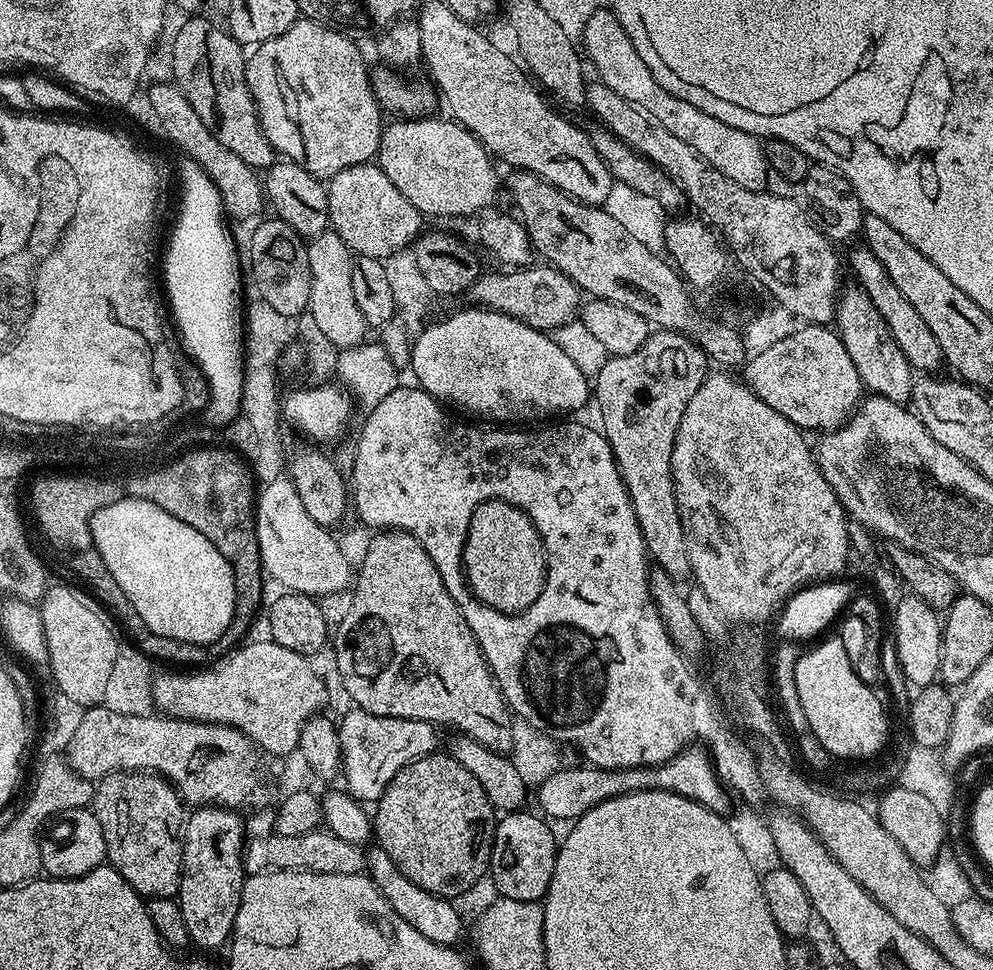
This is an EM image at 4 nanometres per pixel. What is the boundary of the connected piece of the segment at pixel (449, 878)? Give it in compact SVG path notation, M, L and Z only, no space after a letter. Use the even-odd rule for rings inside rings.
M442 752L413 760L386 786L374 804L374 840L414 886L455 898L489 871L498 812L474 774Z

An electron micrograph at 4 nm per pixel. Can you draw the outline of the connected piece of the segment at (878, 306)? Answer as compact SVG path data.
M857 246L849 254L848 264L856 271L855 283L872 299L875 309L885 320L890 334L913 369L920 374L935 373L939 369L936 367L941 367L944 358L942 350L938 346L938 338L934 338L934 334L930 334L930 326L926 326L926 321L918 314L918 310L914 310L914 306L910 306L908 299L903 296L902 290L898 290L898 286L894 286L890 274L886 274L886 266L882 266L882 262L878 262L878 258L873 252L863 246Z

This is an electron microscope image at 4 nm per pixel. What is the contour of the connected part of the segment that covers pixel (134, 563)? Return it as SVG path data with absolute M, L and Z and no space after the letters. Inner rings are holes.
M125 495L112 505L102 506L101 509L98 509L89 522L89 530L92 531L91 547L102 558L102 562L106 562L106 570L110 570L110 574L114 574L114 582L118 582L118 586L122 586L122 594L126 594L126 598L130 598L130 602L134 602L134 609L138 610L139 616L146 622L146 626L150 626L150 630L154 630L156 636L207 646L214 645L215 640L223 641L227 637L228 627L235 616L236 574L232 572L230 562L218 550L218 546L214 542L210 542L210 538L206 538L206 534L202 534L198 530L194 530L194 526L174 518L174 514L162 510L162 506L130 495Z

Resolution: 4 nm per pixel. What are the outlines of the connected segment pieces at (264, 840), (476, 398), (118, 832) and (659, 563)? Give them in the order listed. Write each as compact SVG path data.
M317 830L306 834L278 834L269 831L269 836L256 836L244 845L244 871L248 876L257 876L260 872L317 872L318 874L354 874L361 875L366 868L366 852L359 844L345 842L338 834L327 830Z
M467 306L461 312L452 312L449 316L444 316L441 320L436 320L433 324L425 323L419 331L415 333L416 341L412 344L412 372L416 375L415 383L423 388L425 392L440 401L445 406L453 404L456 408L465 408L468 412L473 412L476 416L481 416L481 421L495 422L500 426L520 426L523 420L544 420L547 416L560 416L563 412L568 412L571 408L580 408L590 400L590 380L584 376L583 371L578 368L573 361L558 346L549 333L540 332L537 328L526 326L526 322L518 322L518 318L510 318L504 312L493 312L490 308L479 306Z
M114 772L95 785L92 803L98 822L102 826L108 847L106 860L111 867L126 878L126 882L141 897L180 895L180 871L184 869L184 841L182 833L186 823L186 805L179 792L159 774L147 772Z
M656 330L648 335L642 346L638 346L638 350L634 350L634 354L609 356L594 377L594 404L596 400L597 406L600 407L600 420L604 423L602 431L612 447L620 477L634 506L634 518L638 518L638 526L642 530L642 538L648 548L651 563L662 569L667 576L677 578L683 578L684 575L687 577L692 567L688 539L682 526L672 477L672 450L678 426L682 422L682 414L686 414L690 398L698 394L704 377L709 375L709 372L709 356L689 336L683 336L681 332Z

